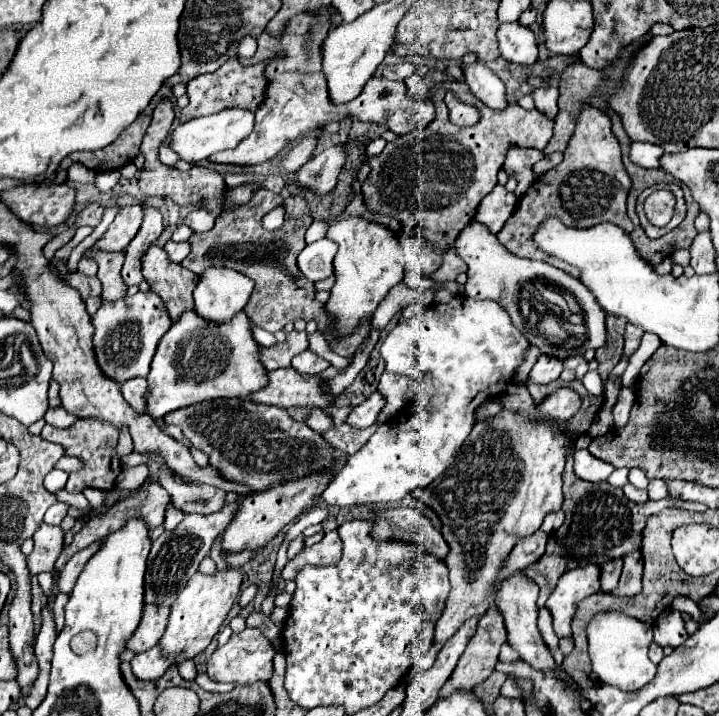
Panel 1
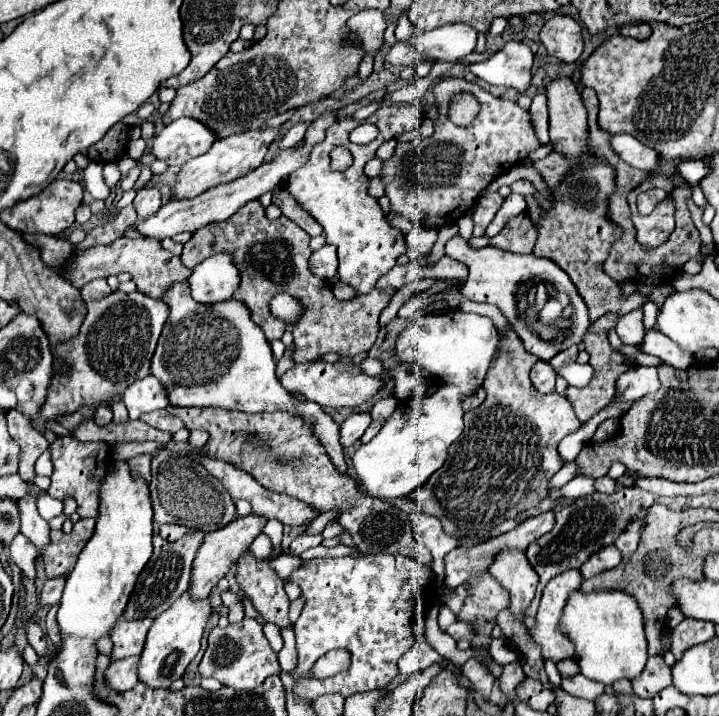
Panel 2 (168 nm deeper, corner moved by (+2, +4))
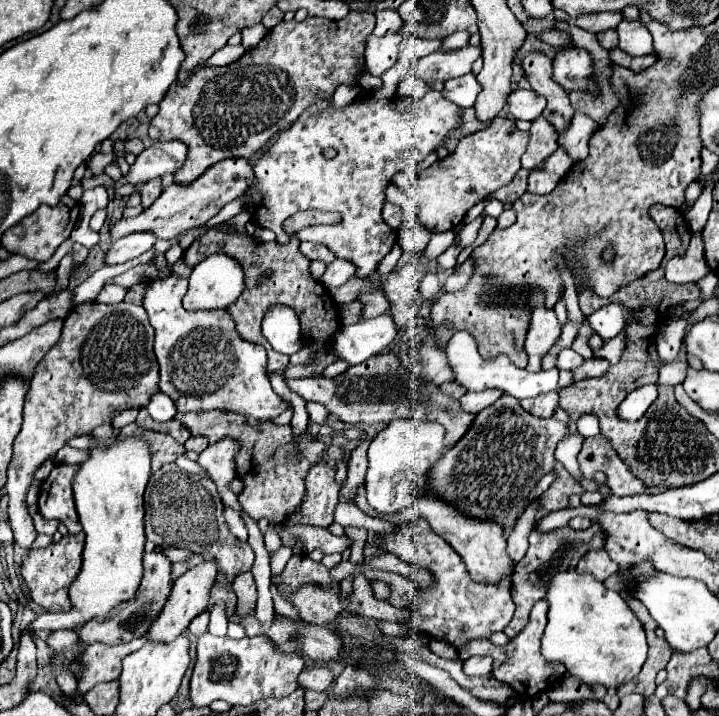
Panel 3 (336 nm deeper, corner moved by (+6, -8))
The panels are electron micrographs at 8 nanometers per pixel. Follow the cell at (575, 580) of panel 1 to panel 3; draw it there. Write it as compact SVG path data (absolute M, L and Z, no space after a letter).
M538 600L530 612L530 622L528 626L516 636L512 638L506 646L494 646L490 640L474 640L472 644L466 644L460 650L460 660L470 658L470 656L492 656L494 658L494 668L492 668L492 676L500 682L510 684L522 698L534 698L538 692L548 690L554 682L560 680L560 676L564 676L566 668L560 662L548 662L544 660L544 656L540 654L540 640L544 634L544 628L548 624L548 600Z

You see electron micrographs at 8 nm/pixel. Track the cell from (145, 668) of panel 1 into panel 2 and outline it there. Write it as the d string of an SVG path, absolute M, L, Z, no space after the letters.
M130 656L124 660L112 662L104 672L106 684L116 692L126 692L126 690L134 688L138 684L138 676L136 676L138 660L140 660L140 656Z

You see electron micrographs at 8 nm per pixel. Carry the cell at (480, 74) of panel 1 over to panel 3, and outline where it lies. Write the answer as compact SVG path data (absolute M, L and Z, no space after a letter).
M454 32L450 36L446 36L442 40L442 52L454 52L454 50L462 50L464 46L468 46L468 40L470 40L470 34L468 32Z

